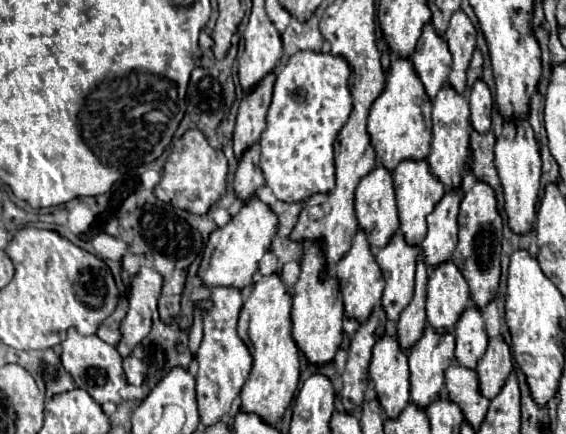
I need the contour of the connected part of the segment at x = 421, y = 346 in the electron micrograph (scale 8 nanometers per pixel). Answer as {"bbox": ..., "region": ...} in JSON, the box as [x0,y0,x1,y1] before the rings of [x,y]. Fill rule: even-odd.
{"bbox":[407,324,455,408],"region":[[[427,324],[407,356],[411,370],[411,400],[419,408],[425,408],[443,388],[443,372],[455,358],[455,336],[451,332],[437,332]]]}

